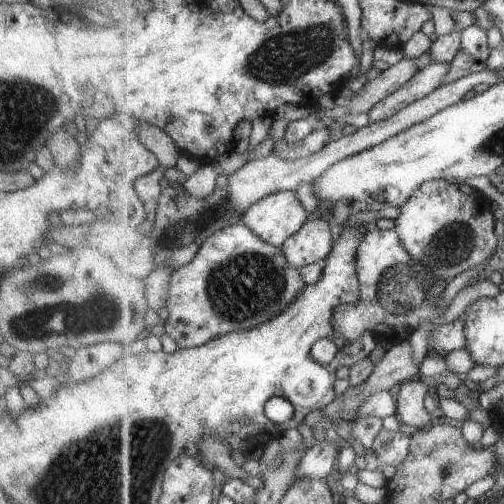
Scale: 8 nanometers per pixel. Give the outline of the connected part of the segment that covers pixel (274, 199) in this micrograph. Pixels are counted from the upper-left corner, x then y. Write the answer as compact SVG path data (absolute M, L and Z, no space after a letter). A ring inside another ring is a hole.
M280 191L253 204L243 216L242 223L260 238L275 247L281 247L308 222L299 194Z

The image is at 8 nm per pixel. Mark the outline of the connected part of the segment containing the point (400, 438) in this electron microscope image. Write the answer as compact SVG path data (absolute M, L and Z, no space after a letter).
M384 429L373 446L379 466L390 464L399 467L409 457L412 441L403 432L391 432Z

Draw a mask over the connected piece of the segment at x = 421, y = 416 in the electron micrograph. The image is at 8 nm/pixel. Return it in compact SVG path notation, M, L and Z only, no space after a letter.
M418 380L408 381L401 385L398 394L398 413L396 417L405 425L416 431L424 430L431 422L431 411L427 399L433 394L431 388Z

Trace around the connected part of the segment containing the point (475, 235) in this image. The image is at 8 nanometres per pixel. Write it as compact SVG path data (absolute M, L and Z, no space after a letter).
M442 179L427 181L399 209L399 215L393 219L396 222L393 229L404 241L409 253L417 261L423 262L437 279L445 278L450 281L457 274L461 274L495 255L498 250L500 238L497 238L497 234L495 234L497 218L493 216L491 200L478 192L470 195L463 194L455 182Z

